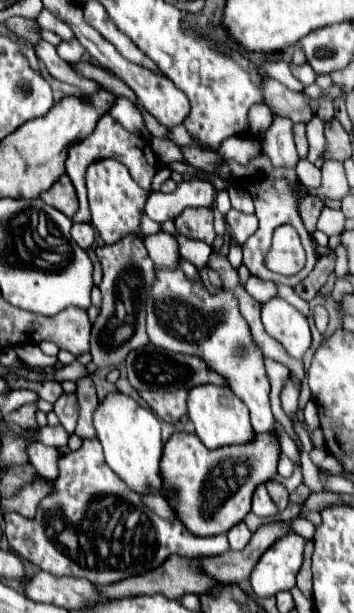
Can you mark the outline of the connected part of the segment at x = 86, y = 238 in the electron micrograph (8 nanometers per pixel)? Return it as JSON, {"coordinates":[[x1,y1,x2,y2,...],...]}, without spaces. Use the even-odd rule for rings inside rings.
{"coordinates":[[73,223,71,237,81,249,89,249,93,245,93,227,91,223]]}

